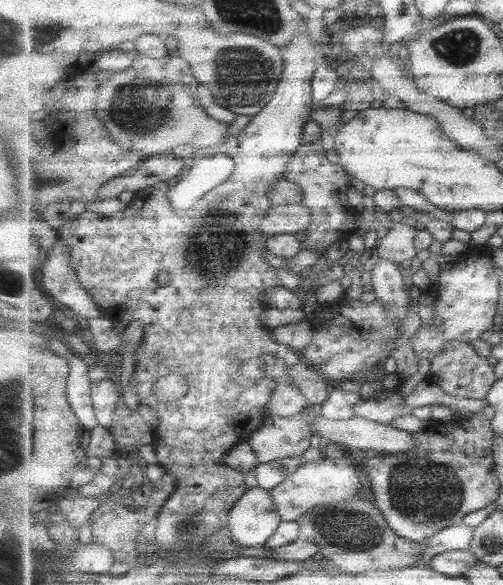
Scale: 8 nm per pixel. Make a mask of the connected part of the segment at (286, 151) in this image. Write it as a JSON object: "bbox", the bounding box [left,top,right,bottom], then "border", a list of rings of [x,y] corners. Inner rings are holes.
{"bbox":[52,27,331,552],"border":[[[324,27],[323,31],[320,33],[312,34],[309,32],[301,32],[301,34],[297,34],[297,36],[294,37],[291,44],[282,49],[285,69],[279,88],[275,92],[275,96],[255,117],[252,118],[242,131],[237,135],[233,135],[216,147],[218,153],[227,154],[227,156],[230,156],[230,158],[234,160],[235,170],[226,182],[221,186],[214,188],[211,192],[208,192],[208,194],[200,200],[200,208],[196,208],[196,210],[172,210],[172,206],[170,206],[170,202],[168,202],[168,196],[166,196],[168,190],[172,188],[172,180],[168,180],[168,182],[162,182],[162,184],[159,183],[150,186],[149,188],[146,188],[146,190],[140,190],[135,194],[136,198],[131,203],[132,206],[128,206],[128,208],[118,212],[118,214],[114,214],[114,216],[102,216],[102,214],[94,214],[94,212],[84,212],[84,214],[80,214],[78,218],[52,218],[53,222],[56,222],[56,220],[62,220],[62,222],[64,222],[64,220],[72,220],[72,222],[66,224],[66,226],[54,226],[54,228],[60,228],[60,236],[62,236],[62,240],[70,246],[70,258],[73,267],[76,268],[76,270],[78,270],[77,273],[80,274],[79,281],[81,282],[81,285],[90,292],[92,298],[96,299],[96,303],[100,305],[100,309],[102,309],[102,313],[104,313],[103,316],[113,320],[115,323],[126,322],[129,324],[139,320],[144,327],[143,342],[133,354],[135,369],[132,374],[131,382],[133,383],[133,386],[135,386],[139,402],[141,404],[146,404],[148,408],[151,408],[158,419],[158,425],[153,430],[154,439],[152,443],[156,447],[156,455],[158,455],[158,461],[160,461],[159,464],[165,468],[167,473],[175,476],[174,490],[168,496],[155,518],[156,527],[154,539],[157,544],[159,544],[160,548],[166,550],[166,552],[180,552],[180,550],[188,550],[188,548],[196,550],[196,548],[198,548],[202,542],[206,542],[212,534],[216,534],[218,530],[222,530],[222,528],[227,526],[232,508],[234,508],[234,505],[249,491],[245,481],[245,473],[228,468],[222,461],[224,461],[224,458],[236,445],[248,441],[252,436],[252,433],[263,428],[263,425],[269,420],[267,418],[267,404],[272,398],[275,385],[273,385],[268,378],[261,380],[247,377],[241,370],[243,364],[248,359],[258,358],[263,354],[271,354],[276,356],[276,358],[285,360],[285,363],[289,366],[289,372],[290,370],[293,370],[293,372],[290,373],[290,376],[292,377],[294,384],[301,388],[301,391],[310,404],[322,405],[323,402],[326,402],[331,391],[330,384],[326,382],[327,377],[324,376],[323,372],[310,367],[309,362],[291,346],[280,344],[280,342],[274,340],[271,335],[272,329],[263,323],[262,314],[267,310],[264,297],[268,295],[268,291],[272,291],[272,289],[276,289],[276,287],[282,287],[282,280],[280,280],[280,276],[278,276],[278,270],[276,270],[276,267],[271,266],[266,262],[266,258],[264,258],[269,236],[264,236],[264,234],[260,232],[262,221],[266,219],[268,211],[273,208],[272,202],[270,202],[270,191],[274,189],[274,185],[276,185],[278,181],[284,180],[286,167],[288,167],[288,163],[292,161],[292,155],[294,155],[301,146],[300,140],[302,140],[304,126],[306,126],[308,120],[312,119],[311,114],[314,111],[315,104],[312,83],[313,78],[315,77],[315,70],[319,65],[316,62],[317,54],[320,52],[317,48],[320,47],[321,43],[324,45],[326,44],[325,40],[327,39],[328,31],[329,30]],[[160,272],[167,272],[167,275],[169,276],[169,281],[165,285],[156,284],[156,274],[160,274]],[[169,374],[180,374],[186,378],[189,391],[184,398],[177,400],[176,402],[160,402],[154,396],[155,382],[164,375]]]}

